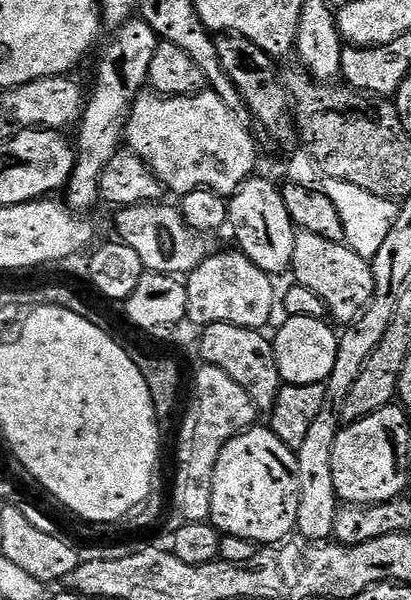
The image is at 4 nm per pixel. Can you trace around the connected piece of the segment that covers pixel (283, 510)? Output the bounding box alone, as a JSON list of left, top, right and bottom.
[209,426,299,546]

